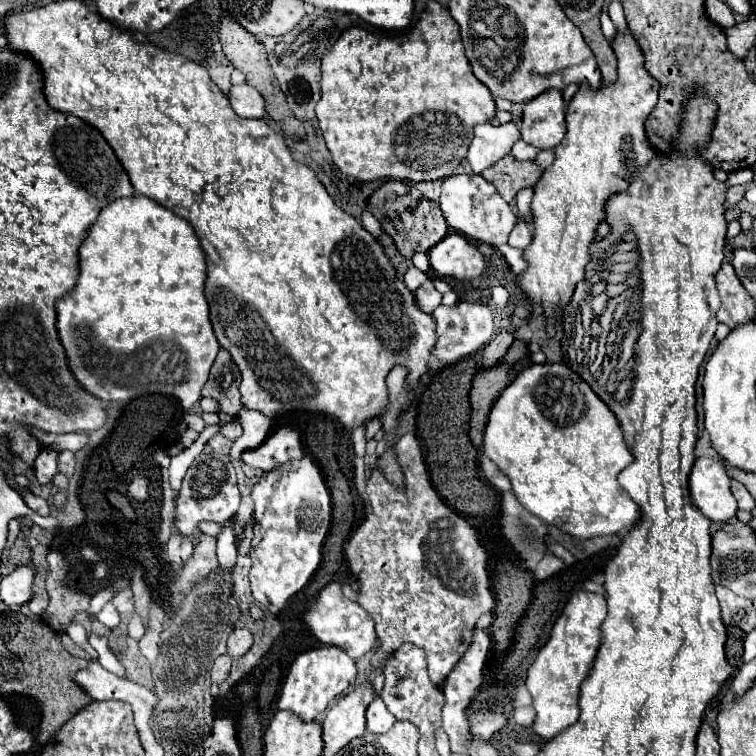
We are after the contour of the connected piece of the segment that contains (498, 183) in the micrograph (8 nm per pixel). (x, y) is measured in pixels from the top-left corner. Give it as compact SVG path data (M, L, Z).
M506 154L494 166L484 170L482 176L490 184L494 184L496 190L500 192L500 196L510 204L516 198L518 190L534 184L534 172L538 172L538 180L540 180L544 170L538 164L534 164L534 160L520 162L512 154Z

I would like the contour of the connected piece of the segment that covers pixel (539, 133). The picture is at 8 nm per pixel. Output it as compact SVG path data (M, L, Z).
M550 88L538 94L538 98L528 100L520 122L522 140L540 150L556 148L566 134L564 112L566 102L560 90Z

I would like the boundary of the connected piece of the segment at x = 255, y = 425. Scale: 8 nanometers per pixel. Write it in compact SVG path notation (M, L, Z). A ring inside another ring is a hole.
M240 410L238 412L238 418L240 422L250 422L250 426L244 424L244 432L238 440L234 440L232 448L230 448L230 458L232 460L240 460L240 454L246 450L246 448L252 448L252 446L260 446L260 442L264 442L264 438L268 436L270 432L270 420L264 418L264 414L260 414L258 410Z

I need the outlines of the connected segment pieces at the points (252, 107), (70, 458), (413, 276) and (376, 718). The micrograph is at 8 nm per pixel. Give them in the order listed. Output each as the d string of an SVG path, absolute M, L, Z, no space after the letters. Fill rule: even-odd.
M248 84L232 86L230 92L228 92L228 100L230 100L232 110L234 110L238 116L262 118L262 116L266 114L262 94L260 94L256 88L248 86Z
M64 450L64 452L60 452L58 454L58 470L62 472L62 474L66 474L68 478L72 476L72 470L74 470L74 452L70 452L70 450Z
M410 266L404 274L404 284L410 288L418 288L420 284L424 284L428 280L428 276L424 272L420 272L416 266Z
M380 696L368 706L366 712L366 720L368 720L368 730L374 734L384 734L392 728L392 724L396 722L396 718L392 718L392 714L388 712L388 708L384 706L384 702L380 700Z

